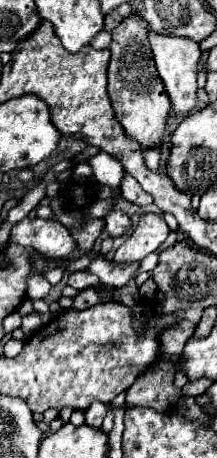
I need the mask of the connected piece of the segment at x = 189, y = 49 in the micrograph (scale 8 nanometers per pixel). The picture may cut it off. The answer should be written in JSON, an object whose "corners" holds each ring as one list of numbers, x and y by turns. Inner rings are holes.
{"corners":[[149,29,149,43,153,51,153,59,159,71,159,77,165,83,165,89,169,93,169,99,173,101,173,113,187,115,197,107,197,59,201,55,199,43,189,37,173,37,155,33]]}

